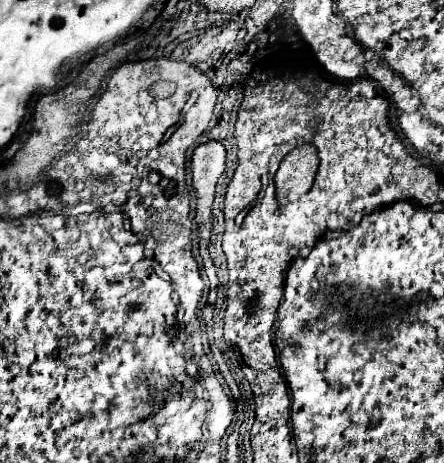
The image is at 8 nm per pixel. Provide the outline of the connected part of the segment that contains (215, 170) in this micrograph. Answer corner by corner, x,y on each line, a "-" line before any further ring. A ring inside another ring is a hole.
208,141
200,143
194,149
190,167
192,167
192,185
198,195
196,205
196,221
200,225
200,257
208,255
208,241
212,235
212,201
214,201
214,187
218,177
224,173
224,161
226,161
226,149
220,141

